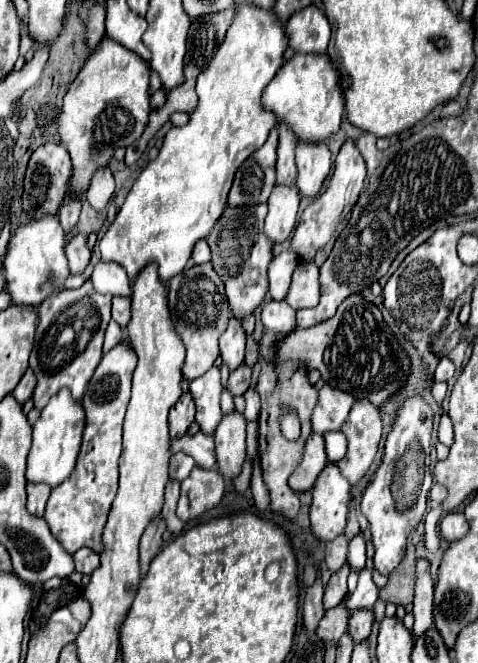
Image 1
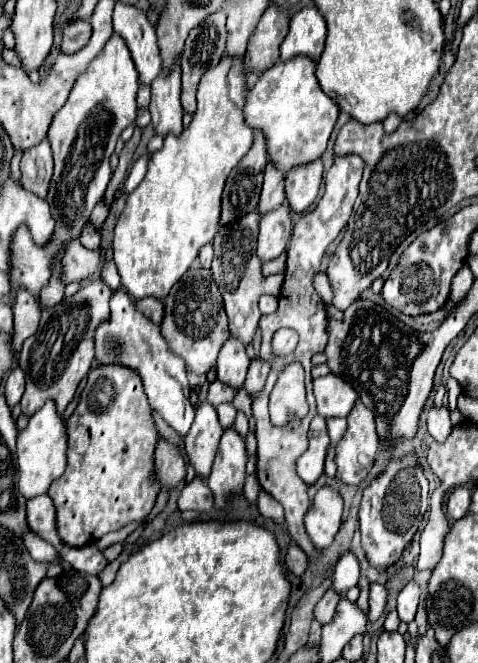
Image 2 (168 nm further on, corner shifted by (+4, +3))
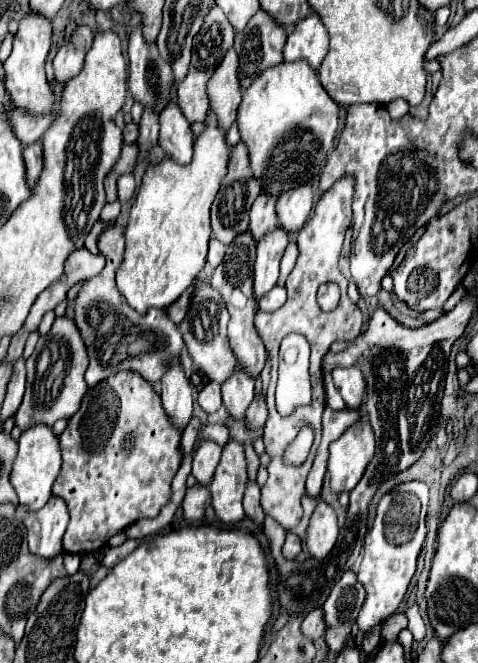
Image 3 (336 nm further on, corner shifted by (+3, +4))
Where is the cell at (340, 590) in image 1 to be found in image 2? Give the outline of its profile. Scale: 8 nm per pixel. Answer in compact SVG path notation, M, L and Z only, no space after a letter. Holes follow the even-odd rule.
M328 588L326 594L320 598L320 602L316 604L316 608L314 608L314 618L316 618L322 626L332 620L338 600L340 600L340 596L334 592L334 588Z

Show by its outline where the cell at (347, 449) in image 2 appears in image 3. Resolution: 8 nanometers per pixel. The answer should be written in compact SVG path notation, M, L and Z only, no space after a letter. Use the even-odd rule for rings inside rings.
M361 411L359 421L345 429L345 433L329 447L327 471L331 475L333 491L339 493L355 489L373 455L375 455L373 429L369 427L367 415L363 415Z

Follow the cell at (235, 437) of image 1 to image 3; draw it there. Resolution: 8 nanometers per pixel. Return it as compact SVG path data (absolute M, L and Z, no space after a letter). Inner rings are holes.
M229 439L229 443L223 447L219 467L209 487L213 495L213 509L223 523L237 523L245 517L241 501L247 481L249 477L243 445L235 439Z

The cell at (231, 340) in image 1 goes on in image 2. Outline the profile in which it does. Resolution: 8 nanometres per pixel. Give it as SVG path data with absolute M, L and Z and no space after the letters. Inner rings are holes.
M230 338L218 356L218 380L240 390L246 380L246 372L250 366L250 358L244 350L244 344L236 338Z

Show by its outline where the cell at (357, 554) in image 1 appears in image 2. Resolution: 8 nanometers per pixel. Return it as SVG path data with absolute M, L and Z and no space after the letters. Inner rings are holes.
M344 552L336 564L334 570L334 592L340 596L346 596L346 592L358 584L360 578L360 566L352 552Z

